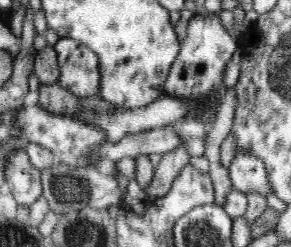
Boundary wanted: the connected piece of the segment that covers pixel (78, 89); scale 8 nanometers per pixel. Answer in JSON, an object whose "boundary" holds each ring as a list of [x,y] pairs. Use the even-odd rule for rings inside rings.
{"boundary":[[[59,39],[54,44],[59,64],[58,85],[78,97],[99,95],[99,58],[77,40]]]}

